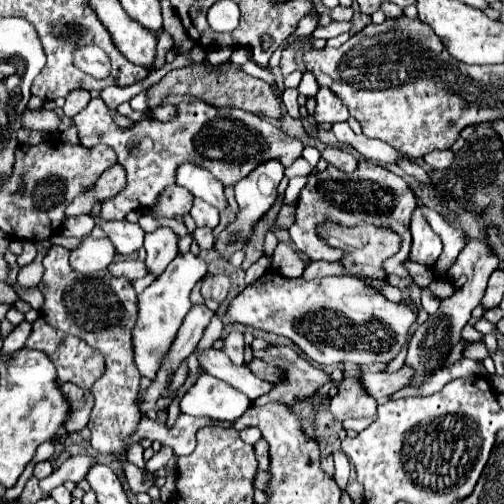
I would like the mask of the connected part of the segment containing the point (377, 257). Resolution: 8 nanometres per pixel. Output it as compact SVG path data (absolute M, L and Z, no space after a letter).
M322 223L318 227L320 239L326 241L328 247L344 251L344 257L340 259L344 267L344 275L360 277L360 279L386 279L386 271L382 269L384 261L396 255L400 249L400 237L394 235L394 231L388 231L384 227L372 227L372 225L358 225L358 227L338 227L336 223Z

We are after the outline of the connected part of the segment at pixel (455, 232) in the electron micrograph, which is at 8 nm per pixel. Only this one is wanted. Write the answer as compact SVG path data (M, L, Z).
M424 209L424 215L428 219L428 223L432 225L432 229L442 237L442 243L444 243L444 251L440 255L440 259L436 261L436 271L438 273L444 273L448 269L448 265L452 265L456 261L456 255L464 249L468 237L462 229L450 225L444 221L442 215L432 215L430 209Z

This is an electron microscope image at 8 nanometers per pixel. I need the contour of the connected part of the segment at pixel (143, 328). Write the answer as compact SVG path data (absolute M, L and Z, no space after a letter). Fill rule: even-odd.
M188 251L184 255L176 255L174 261L166 267L166 271L138 295L136 301L138 319L136 327L132 329L132 345L134 345L134 363L142 377L148 377L150 381L156 379L160 359L164 359L168 347L172 345L172 339L176 339L176 331L180 329L184 315L188 315L192 307L190 293L202 277L206 277L206 261Z

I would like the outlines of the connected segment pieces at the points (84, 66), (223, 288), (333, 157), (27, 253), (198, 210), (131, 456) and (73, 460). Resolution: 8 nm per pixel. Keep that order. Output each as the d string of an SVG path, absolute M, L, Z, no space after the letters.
M98 45L76 47L74 63L80 71L84 71L96 79L100 79L100 77L106 79L110 73L110 59L108 59L108 55L104 55L104 51Z
M212 275L212 277L204 279L204 283L202 283L202 295L204 295L204 299L214 299L214 301L222 303L226 299L228 287L230 287L230 277Z
M328 147L328 149L324 149L324 151L322 151L322 157L324 157L330 165L334 165L334 167L346 171L346 173L354 171L356 165L358 165L358 159L356 159L352 153L348 153L346 149L338 149L338 147Z
M26 241L26 243L22 245L22 253L18 255L18 265L20 265L20 267L24 267L24 265L32 263L34 259L36 259L36 245Z
M194 199L194 207L190 209L190 217L194 219L196 227L210 227L210 229L214 229L218 225L218 211L216 211L216 207L208 205L202 199Z
M134 443L134 445L130 445L130 447L124 449L124 457L126 457L126 461L134 463L134 465L140 467L140 469L146 467L146 461L144 461L142 453L144 453L144 447L142 447L140 443Z
M86 453L76 455L76 457L68 457L50 477L46 477L46 479L40 481L40 487L44 491L52 491L52 487L64 483L66 479L78 483L78 481L82 481L88 475L88 467L92 467L96 463L98 461L94 457L90 457L90 455L86 455Z

